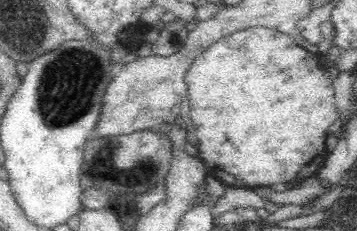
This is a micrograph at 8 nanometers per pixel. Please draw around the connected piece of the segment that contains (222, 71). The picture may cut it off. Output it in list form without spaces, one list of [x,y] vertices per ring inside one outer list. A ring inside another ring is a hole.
[[[260,26],[231,33],[211,45],[202,55],[199,55],[189,66],[187,94],[190,98],[190,119],[193,123],[193,129],[198,129],[198,131],[193,131],[191,139],[197,146],[198,157],[206,161],[205,164],[209,173],[221,177],[221,180],[225,181],[228,186],[254,187],[256,189],[258,186],[269,187],[270,184],[276,182],[296,181],[310,175],[310,173],[314,173],[314,171],[319,171],[320,167],[324,165],[328,154],[325,148],[327,129],[334,121],[340,119],[331,86],[331,74],[323,66],[319,61],[318,54],[298,44],[293,36]]]

